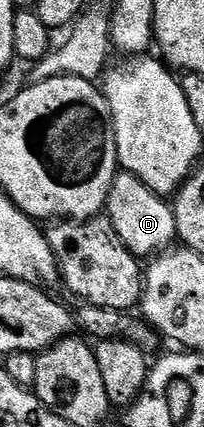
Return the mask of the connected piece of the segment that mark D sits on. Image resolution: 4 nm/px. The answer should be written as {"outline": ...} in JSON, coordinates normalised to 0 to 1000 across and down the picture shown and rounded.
{"outline":[[[574,403],[549,422],[520,506],[539,522],[559,522],[559,541],[578,541],[598,569],[618,569],[627,585],[676,607],[740,604],[819,585],[868,562],[858,487],[809,464],[735,447],[735,438],[647,405]]]}

